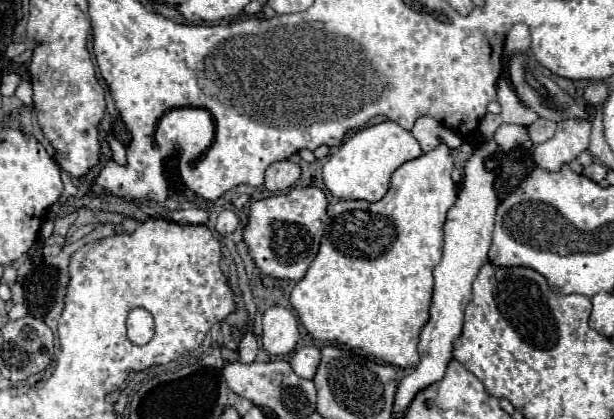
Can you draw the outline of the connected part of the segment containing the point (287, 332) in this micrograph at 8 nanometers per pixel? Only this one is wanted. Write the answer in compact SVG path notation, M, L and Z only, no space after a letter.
M269 307L263 313L263 349L271 355L287 355L299 341L297 317L287 307Z

